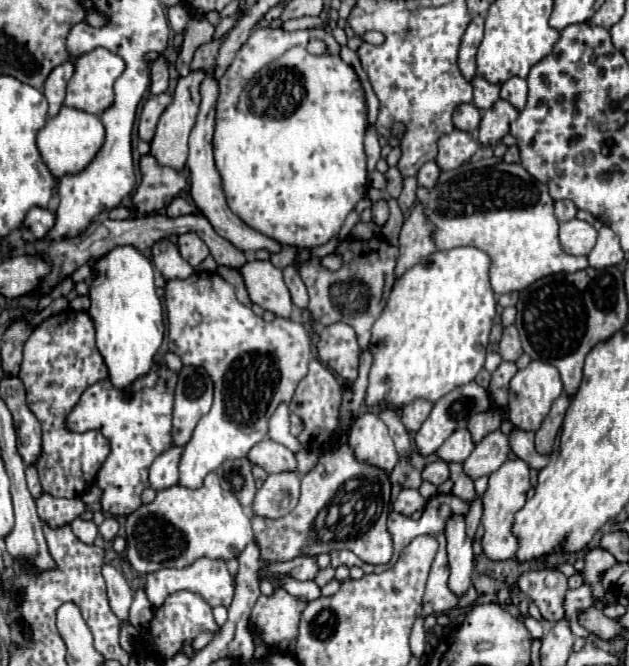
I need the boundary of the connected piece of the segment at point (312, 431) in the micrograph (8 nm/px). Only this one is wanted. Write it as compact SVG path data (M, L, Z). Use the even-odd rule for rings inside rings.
M321 360L309 362L309 372L299 382L289 410L305 424L299 442L303 448L319 450L319 460L317 466L301 478L301 498L287 516L271 520L253 514L251 526L255 542L259 542L263 550L263 562L287 562L299 554L317 556L343 548L353 550L367 564L389 564L393 556L393 536L387 528L387 516L391 512L389 474L369 462L357 460L349 442L337 440L343 430L343 390L343 384ZM321 512L327 512L327 516L321 518Z

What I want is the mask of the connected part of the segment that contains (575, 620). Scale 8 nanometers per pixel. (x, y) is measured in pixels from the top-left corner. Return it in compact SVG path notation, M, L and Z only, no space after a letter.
M583 584L581 588L567 590L567 594L563 598L563 608L565 608L565 614L571 620L571 632L575 636L581 636L581 638L589 636L589 632L583 626L579 626L579 614L589 610L591 606L593 606L593 592L591 592L589 586Z

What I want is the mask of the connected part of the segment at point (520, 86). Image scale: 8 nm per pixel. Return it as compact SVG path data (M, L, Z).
M509 78L505 84L501 84L501 98L511 102L517 110L523 110L527 102L527 82L523 78Z

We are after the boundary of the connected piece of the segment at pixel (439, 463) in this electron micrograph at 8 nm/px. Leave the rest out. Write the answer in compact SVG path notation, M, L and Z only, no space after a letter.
M435 460L435 462L427 464L425 470L421 472L421 478L427 480L427 482L431 482L431 484L435 484L435 486L443 484L443 482L449 478L447 462L443 462L443 460Z

